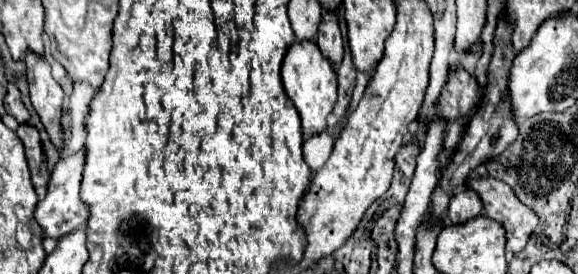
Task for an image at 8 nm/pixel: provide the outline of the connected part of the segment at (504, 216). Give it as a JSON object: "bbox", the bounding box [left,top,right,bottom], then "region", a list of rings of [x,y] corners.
{"bbox":[467,176,537,254],"region":[[[483,176],[469,180],[467,186],[477,190],[479,198],[483,200],[485,216],[505,226],[507,252],[519,254],[527,246],[533,230],[537,228],[537,214],[533,214],[533,210],[529,210],[501,180]]]}

